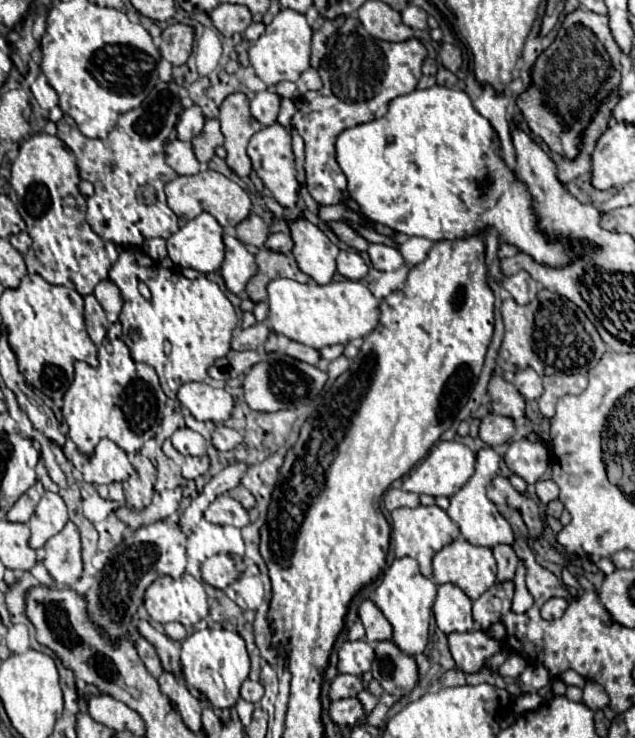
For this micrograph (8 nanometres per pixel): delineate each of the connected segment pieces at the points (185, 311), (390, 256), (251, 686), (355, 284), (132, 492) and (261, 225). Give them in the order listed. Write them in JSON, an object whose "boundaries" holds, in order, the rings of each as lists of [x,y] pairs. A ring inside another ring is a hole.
{"boundaries":[[[[123,247],[119,259],[113,263],[109,271],[109,279],[121,289],[123,295],[123,311],[119,315],[119,321],[123,325],[123,341],[131,351],[131,357],[135,361],[151,365],[161,381],[161,387],[167,397],[175,397],[177,389],[187,381],[203,381],[207,377],[207,369],[219,359],[229,353],[229,341],[233,335],[233,329],[237,327],[237,313],[231,305],[231,301],[225,297],[225,293],[219,289],[217,283],[205,279],[199,275],[197,279],[187,279],[181,273],[175,273],[171,269],[161,267],[157,261],[153,261],[149,255],[145,255],[139,247]],[[143,281],[151,291],[151,301],[145,301],[137,289],[137,283]],[[165,339],[171,343],[171,353],[165,353],[163,343]]],[[[381,243],[369,245],[369,257],[371,257],[373,267],[379,271],[395,271],[401,265],[405,265],[403,255],[397,247],[389,247],[389,245],[381,245]]],[[[247,679],[245,683],[243,683],[243,687],[241,687],[241,697],[245,699],[245,701],[251,701],[251,703],[257,703],[257,701],[261,701],[261,697],[263,697],[263,685],[261,683],[255,683],[255,681],[251,681],[251,679]]],[[[273,279],[267,285],[269,291],[269,327],[291,341],[323,349],[327,345],[349,343],[353,339],[369,335],[379,319],[379,299],[359,281],[331,281],[327,285],[297,283],[293,279]]],[[[133,455],[131,459],[135,475],[123,483],[123,491],[125,491],[125,503],[129,509],[133,511],[141,511],[147,505],[151,505],[151,497],[153,497],[153,485],[155,485],[155,475],[157,469],[153,467],[153,463],[143,457],[143,455]]],[[[251,213],[247,219],[243,219],[239,225],[237,225],[237,239],[243,241],[245,245],[255,245],[255,247],[261,247],[269,237],[269,229],[265,225],[265,221]]]]}

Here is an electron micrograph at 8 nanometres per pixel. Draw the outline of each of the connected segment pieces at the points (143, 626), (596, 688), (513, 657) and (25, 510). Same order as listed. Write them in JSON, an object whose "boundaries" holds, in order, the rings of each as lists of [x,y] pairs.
{"boundaries":[[[[145,619],[137,621],[137,629],[157,649],[157,655],[161,659],[163,669],[169,671],[169,673],[173,673],[173,675],[179,675],[181,673],[181,663],[179,663],[179,649],[175,647],[175,643],[171,639],[167,639],[165,633],[155,631],[149,625],[149,621],[145,621]]],[[[587,681],[587,685],[583,687],[583,703],[597,711],[597,709],[605,709],[609,705],[609,697],[607,697],[607,691],[599,685],[599,683],[593,683],[593,681]]],[[[511,653],[509,659],[507,659],[497,671],[499,671],[501,677],[517,677],[517,675],[521,675],[521,673],[525,671],[527,665],[529,665],[529,663],[527,663],[525,657],[521,657],[519,653]]],[[[35,487],[27,489],[27,491],[19,497],[19,501],[9,509],[9,513],[7,513],[7,521],[27,523],[29,517],[33,515],[33,511],[35,511],[39,499],[41,499],[41,495],[35,491]]]]}

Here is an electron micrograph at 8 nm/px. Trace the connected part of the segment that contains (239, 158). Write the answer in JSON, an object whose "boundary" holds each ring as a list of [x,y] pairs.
{"boundary":[[[243,93],[229,95],[223,105],[219,107],[221,115],[221,131],[225,135],[225,149],[227,149],[227,165],[235,171],[235,175],[249,177],[251,173],[251,159],[247,155],[247,143],[251,135],[261,131],[257,119],[249,113],[249,99]]]}

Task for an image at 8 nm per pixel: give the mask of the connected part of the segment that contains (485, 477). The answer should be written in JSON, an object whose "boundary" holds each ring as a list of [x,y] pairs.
{"boundary":[[[483,447],[479,453],[477,453],[477,463],[475,463],[475,475],[463,485],[463,489],[459,493],[455,493],[449,501],[449,509],[447,509],[447,515],[459,525],[459,531],[461,535],[473,543],[473,545],[481,545],[481,547],[493,547],[497,543],[513,543],[515,537],[513,537],[513,531],[509,527],[509,523],[503,519],[503,515],[497,511],[495,503],[491,503],[485,495],[485,487],[487,483],[497,475],[497,469],[499,469],[499,461],[501,457],[491,449],[491,447]]]}

